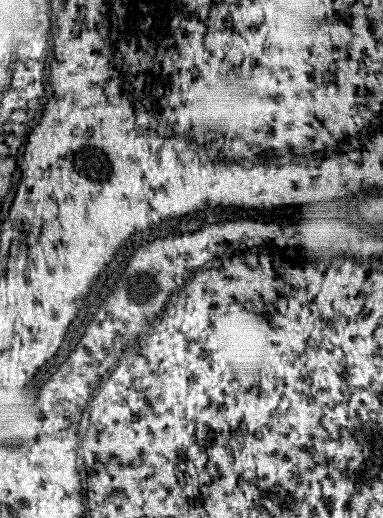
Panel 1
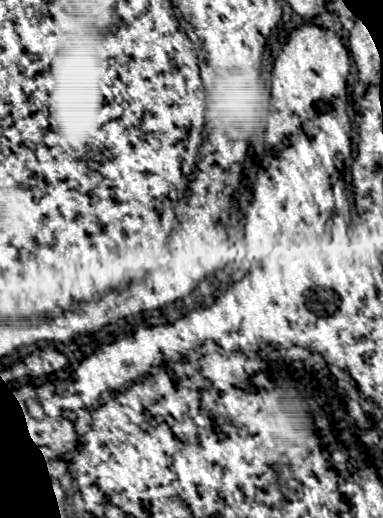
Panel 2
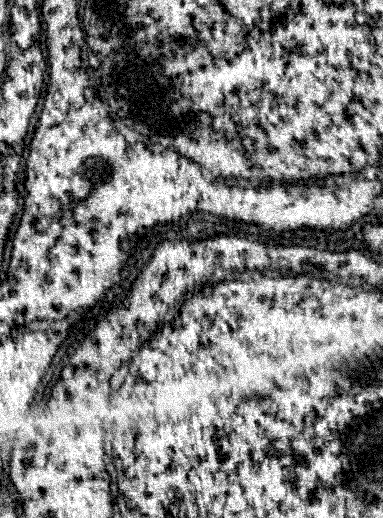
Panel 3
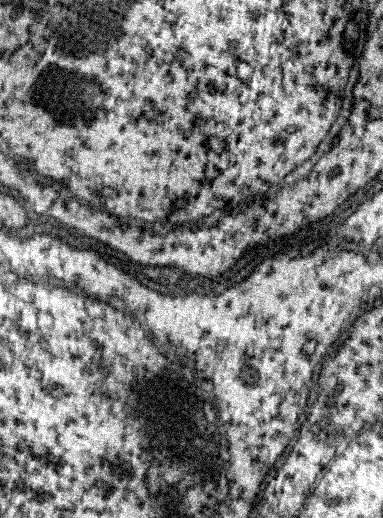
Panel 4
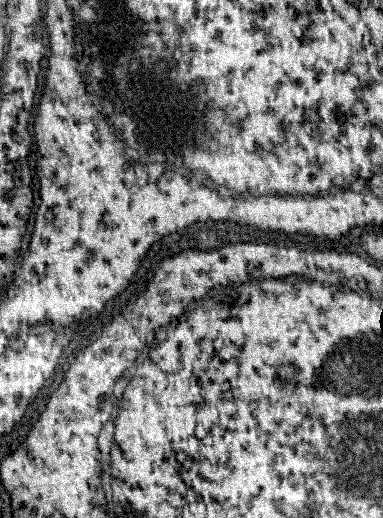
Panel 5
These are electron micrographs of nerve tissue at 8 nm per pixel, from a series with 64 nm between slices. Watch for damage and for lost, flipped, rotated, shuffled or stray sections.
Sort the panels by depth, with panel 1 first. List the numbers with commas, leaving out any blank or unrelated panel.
1, 2, 3, 4, 5

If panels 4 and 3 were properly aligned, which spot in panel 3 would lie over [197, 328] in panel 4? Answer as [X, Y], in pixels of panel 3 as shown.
[161, 191]

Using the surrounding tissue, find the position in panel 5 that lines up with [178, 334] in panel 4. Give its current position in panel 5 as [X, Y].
[178, 184]

